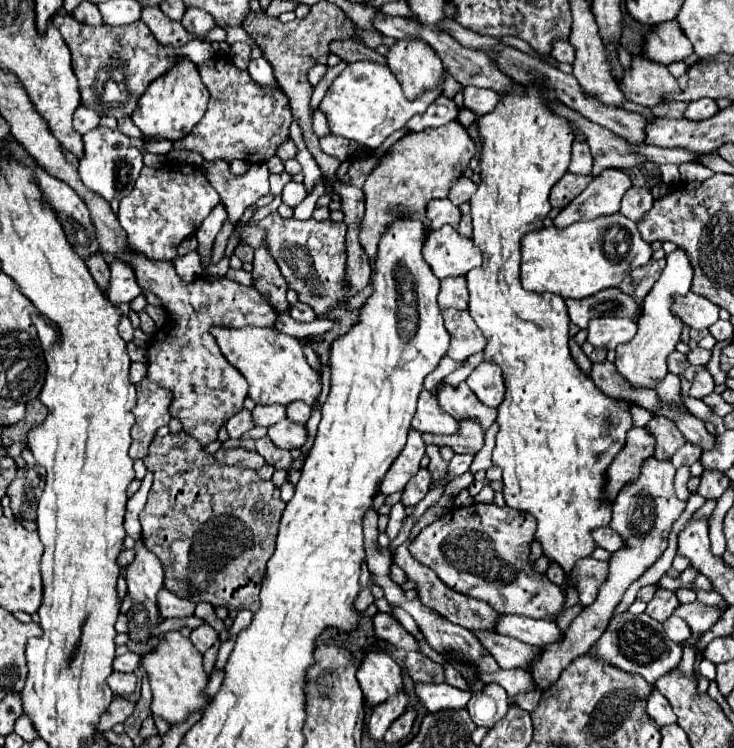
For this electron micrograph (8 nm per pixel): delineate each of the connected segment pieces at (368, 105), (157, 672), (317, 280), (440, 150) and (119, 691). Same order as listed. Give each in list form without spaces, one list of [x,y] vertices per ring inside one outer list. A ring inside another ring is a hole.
[[[362,60],[348,64],[346,70],[334,78],[324,100],[320,102],[320,110],[324,110],[324,114],[328,116],[332,134],[344,136],[348,140],[356,140],[368,146],[370,150],[374,150],[392,132],[400,130],[412,116],[422,114],[438,96],[442,96],[442,82],[434,90],[424,92],[420,98],[408,100],[394,74],[388,70],[388,66]]]
[[[166,632],[160,644],[142,656],[142,668],[148,674],[148,682],[152,688],[152,712],[162,716],[168,724],[180,724],[194,710],[204,710],[208,706],[208,698],[202,690],[208,684],[208,676],[202,668],[202,654],[192,646],[190,638],[180,632]]]
[[[278,212],[268,214],[260,222],[248,220],[240,234],[238,244],[246,244],[250,248],[260,248],[260,238],[264,238],[270,256],[276,260],[282,276],[288,286],[298,292],[300,302],[306,302],[314,308],[316,314],[326,314],[336,306],[340,298],[344,298],[344,274],[346,274],[346,226],[344,222],[332,220],[286,220]]]
[[[448,122],[440,128],[428,128],[416,134],[406,134],[400,138],[388,154],[378,162],[378,166],[368,174],[364,184],[366,196],[366,214],[360,222],[360,246],[364,248],[372,272],[378,252],[378,242],[382,234],[394,220],[400,218],[416,218],[424,224],[426,234],[430,232],[430,222],[426,218],[426,204],[434,198],[446,198],[452,182],[462,176],[468,168],[468,160],[476,154],[476,146],[470,140],[466,128],[462,124]]]
[[[112,672],[106,678],[108,686],[112,688],[114,696],[130,696],[136,690],[136,676],[134,674],[120,674],[120,672]]]

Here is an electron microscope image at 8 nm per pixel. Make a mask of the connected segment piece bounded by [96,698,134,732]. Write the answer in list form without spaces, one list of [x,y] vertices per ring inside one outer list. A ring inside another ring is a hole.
[[[114,698],[112,704],[108,706],[108,710],[104,712],[104,716],[100,716],[96,730],[100,730],[100,732],[112,730],[112,726],[118,722],[124,722],[132,714],[132,710],[134,710],[134,702],[128,702],[126,698]]]

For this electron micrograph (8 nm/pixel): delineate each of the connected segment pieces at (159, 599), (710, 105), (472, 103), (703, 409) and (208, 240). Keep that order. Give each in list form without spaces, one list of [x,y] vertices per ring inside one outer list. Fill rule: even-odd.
[[[166,588],[160,590],[160,594],[156,596],[156,606],[162,618],[184,618],[184,616],[192,616],[194,608],[192,602],[184,602],[182,598],[176,598],[176,594],[168,592]]]
[[[700,98],[696,102],[690,102],[688,108],[684,110],[684,118],[688,120],[708,120],[718,112],[718,106],[710,98]]]
[[[466,86],[464,88],[464,108],[472,110],[476,116],[494,110],[496,102],[500,100],[500,94],[494,90],[484,90],[476,86]]]
[[[682,395],[681,398],[690,412],[703,421],[706,421],[710,417],[710,415],[714,414],[714,412],[712,412],[712,409],[707,406],[702,400]]]
[[[218,204],[212,214],[202,222],[202,226],[198,228],[196,232],[196,240],[198,240],[198,256],[200,256],[200,264],[202,268],[206,268],[210,264],[210,258],[212,258],[212,244],[214,244],[214,238],[218,234],[218,230],[222,228],[222,222],[226,220],[226,210],[224,210],[224,204]]]

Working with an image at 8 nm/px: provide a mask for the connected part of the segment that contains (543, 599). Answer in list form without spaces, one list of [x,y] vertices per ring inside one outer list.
[[[474,502],[468,508],[452,508],[440,520],[426,526],[408,546],[408,550],[418,562],[432,568],[446,586],[460,594],[488,602],[500,614],[524,614],[530,618],[556,620],[556,616],[562,614],[564,594],[546,578],[546,574],[534,572],[534,566],[528,562],[534,532],[536,522],[532,522],[532,518],[520,518],[520,514],[516,514],[516,510],[508,506],[500,508],[496,504]]]

